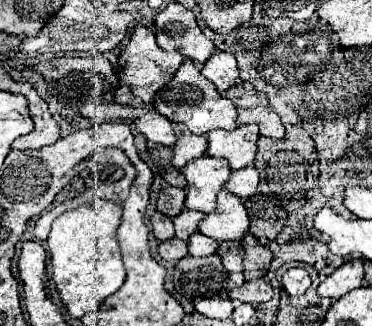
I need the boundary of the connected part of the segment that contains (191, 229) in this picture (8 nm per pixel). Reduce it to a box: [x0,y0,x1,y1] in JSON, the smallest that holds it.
[174,210,204,240]

